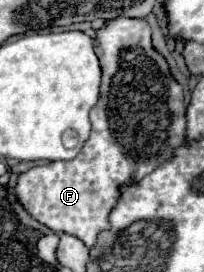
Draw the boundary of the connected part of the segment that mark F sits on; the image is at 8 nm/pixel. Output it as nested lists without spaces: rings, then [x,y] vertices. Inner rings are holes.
[[[114,18],[96,30],[94,52],[102,68],[100,98],[90,110],[92,130],[84,148],[74,160],[50,162],[20,174],[16,196],[20,204],[44,226],[56,234],[66,232],[78,236],[86,246],[96,242],[100,230],[108,228],[108,212],[120,196],[120,186],[142,180],[148,172],[156,170],[164,160],[172,158],[176,146],[186,140],[186,106],[182,86],[172,78],[166,60],[152,48],[150,26],[142,18]]]

